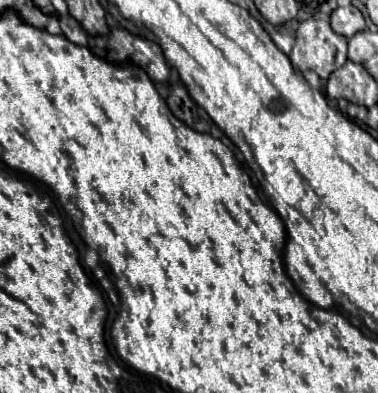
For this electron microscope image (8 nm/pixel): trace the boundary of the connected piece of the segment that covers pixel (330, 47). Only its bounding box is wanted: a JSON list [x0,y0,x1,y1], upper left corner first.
[288,18,348,80]

